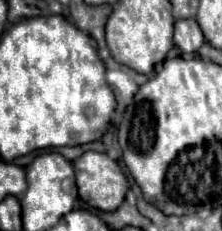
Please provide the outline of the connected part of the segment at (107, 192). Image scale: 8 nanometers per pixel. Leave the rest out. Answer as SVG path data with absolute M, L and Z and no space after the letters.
M87 151L73 161L79 197L95 209L115 211L127 193L127 179L117 161L105 153Z

